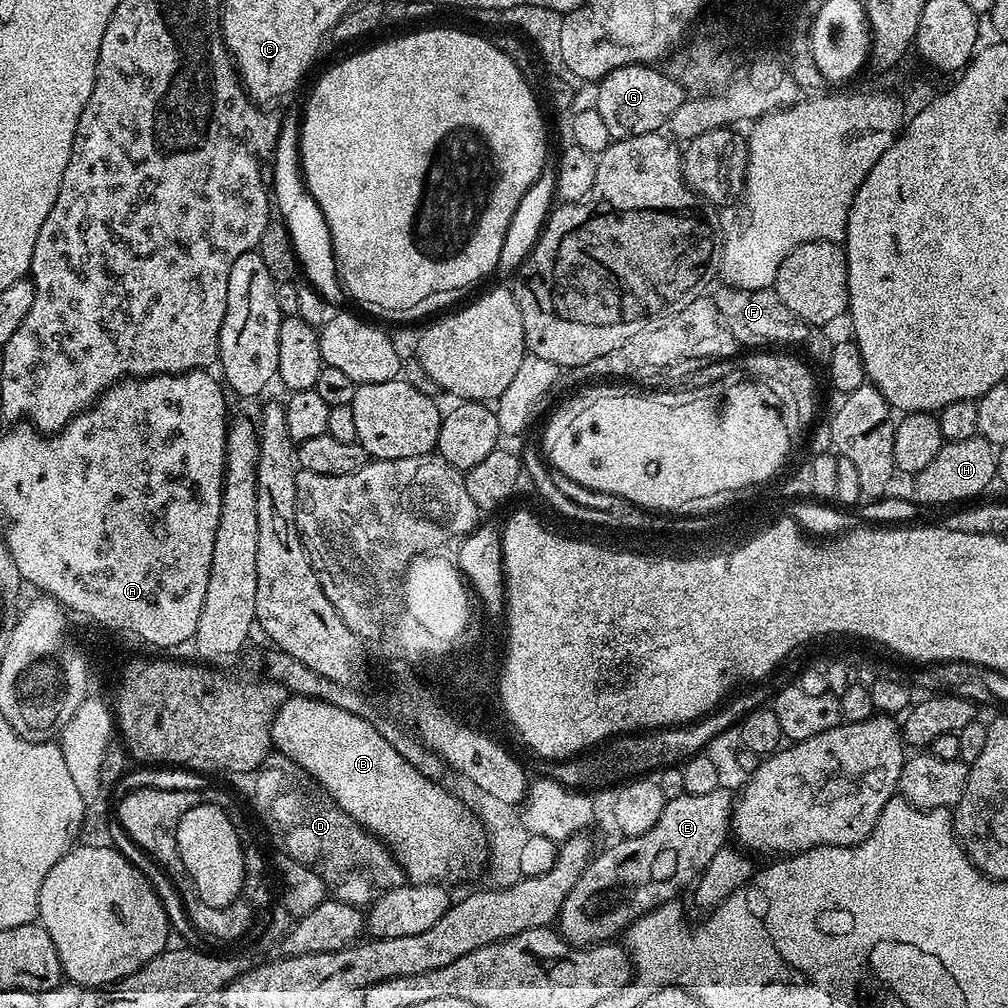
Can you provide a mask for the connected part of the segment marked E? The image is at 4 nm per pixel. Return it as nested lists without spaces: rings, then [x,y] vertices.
[[[721,786],[710,790],[710,794],[685,794],[669,800],[658,822],[646,833],[638,837],[625,836],[618,839],[617,844],[610,845],[605,852],[597,851],[588,861],[582,878],[574,882],[574,890],[566,894],[566,902],[562,902],[558,917],[560,935],[576,948],[591,948],[612,942],[617,939],[619,932],[620,935],[627,933],[628,928],[645,912],[652,912],[661,904],[675,901],[676,895],[699,877],[710,858],[714,858],[714,854],[718,854],[718,850],[729,843],[734,796],[726,788]]]

